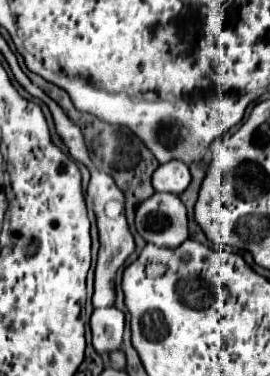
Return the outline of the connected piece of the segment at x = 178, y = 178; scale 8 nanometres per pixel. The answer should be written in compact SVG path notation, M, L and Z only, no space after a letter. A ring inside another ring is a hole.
M168 161L160 165L152 175L152 187L158 193L180 195L190 183L188 165L182 161Z

